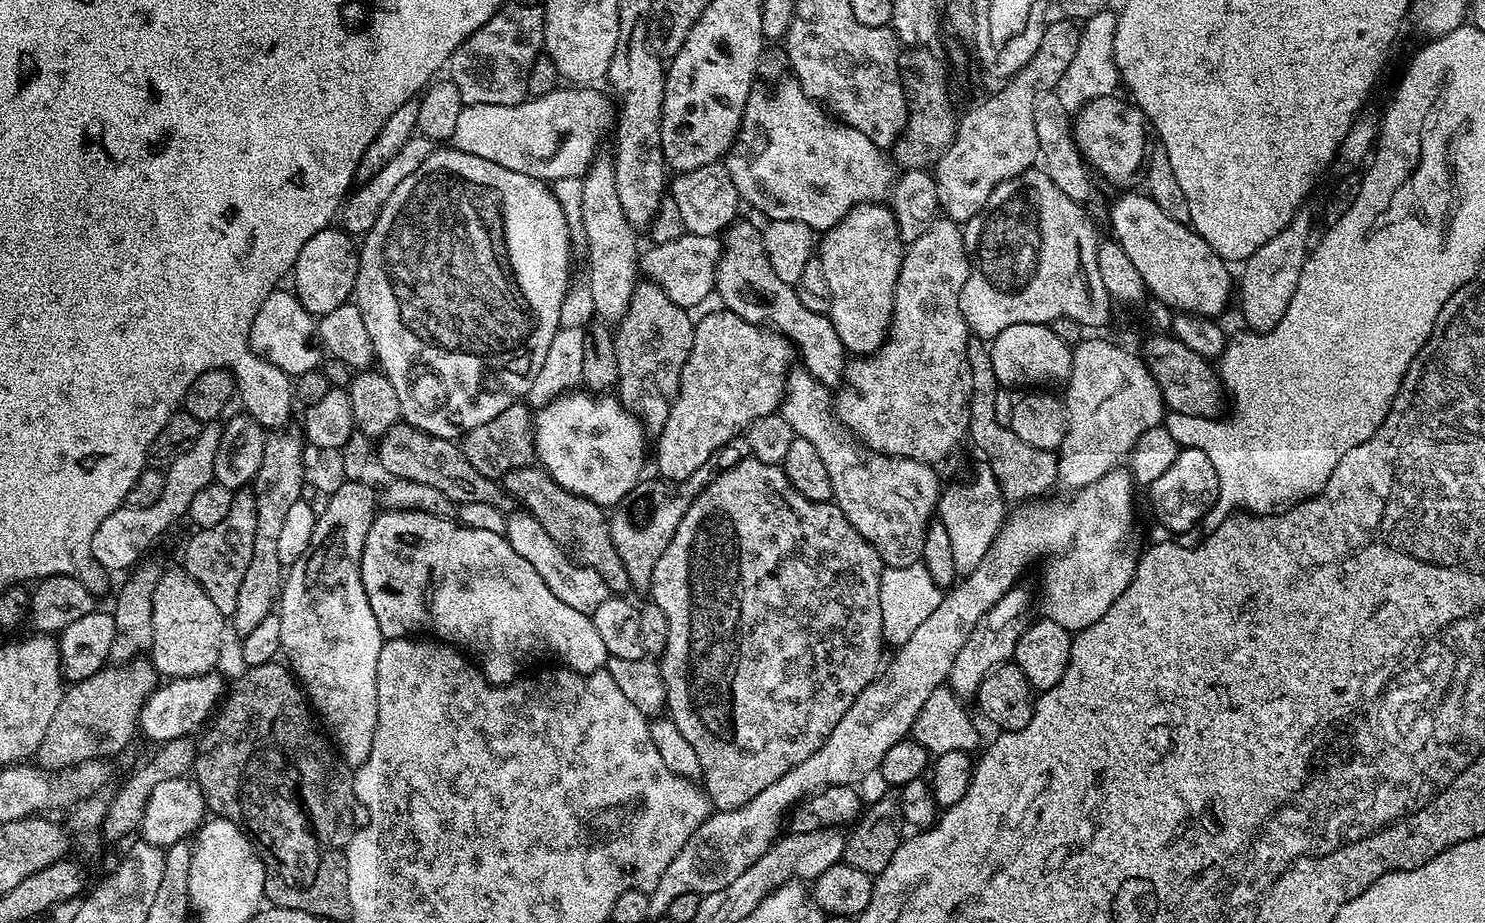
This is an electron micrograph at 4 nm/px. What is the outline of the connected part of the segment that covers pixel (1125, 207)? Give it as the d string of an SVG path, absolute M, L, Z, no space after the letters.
M1128 192L1112 204L1111 235L1126 250L1127 257L1134 262L1135 269L1142 276L1147 291L1156 295L1161 305L1180 312L1193 312L1196 316L1219 317L1219 312L1228 304L1228 295L1234 292L1234 276L1228 273L1229 265L1188 224L1174 222L1170 214L1158 210L1158 206L1147 194L1140 196Z

